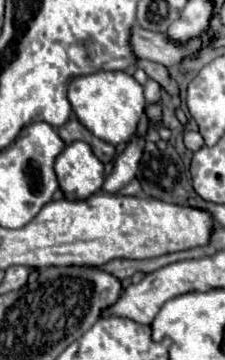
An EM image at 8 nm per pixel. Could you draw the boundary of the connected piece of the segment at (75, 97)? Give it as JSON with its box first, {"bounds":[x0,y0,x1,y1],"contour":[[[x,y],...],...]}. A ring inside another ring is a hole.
{"bounds":[69,71,145,145],"contour":[[[97,71],[91,75],[81,75],[69,85],[69,101],[77,119],[99,139],[119,145],[129,141],[137,131],[137,125],[145,113],[143,87],[123,71]]]}

